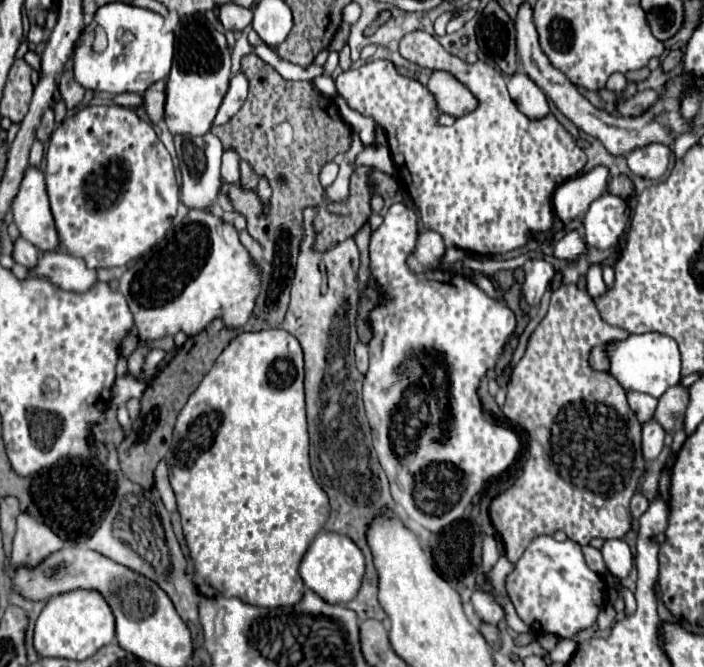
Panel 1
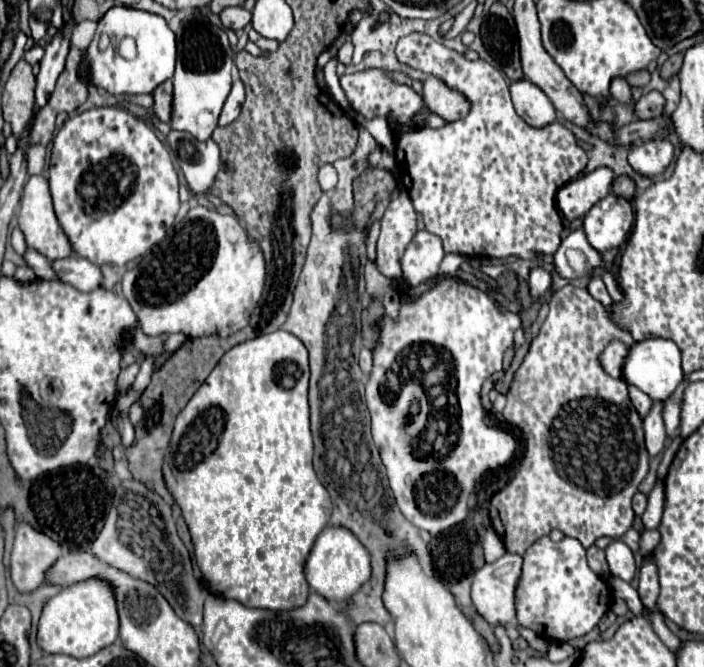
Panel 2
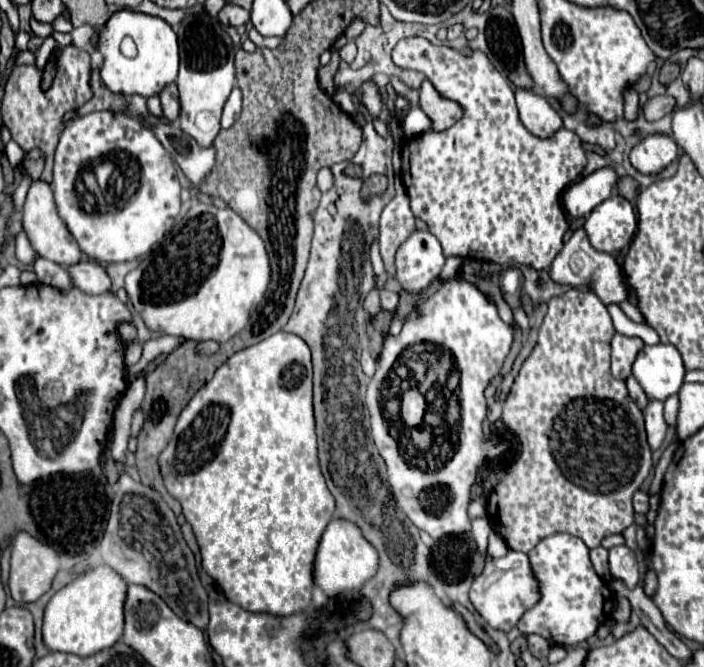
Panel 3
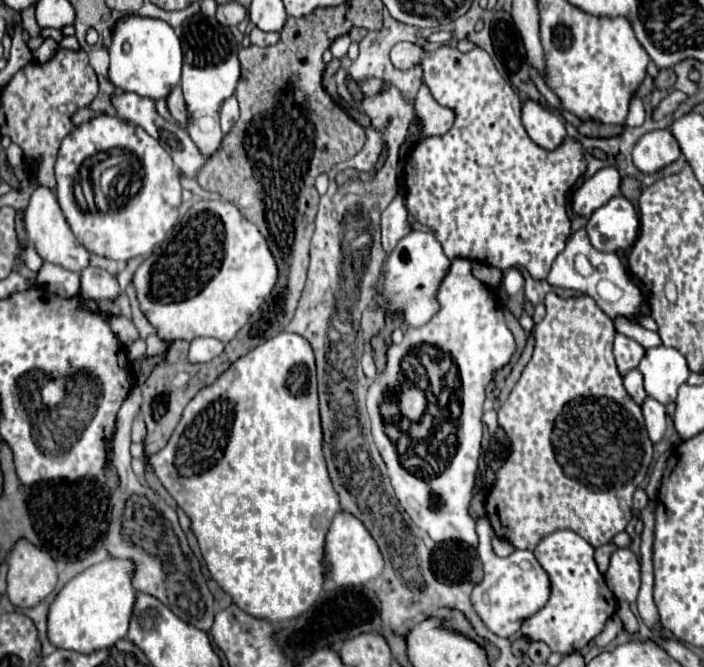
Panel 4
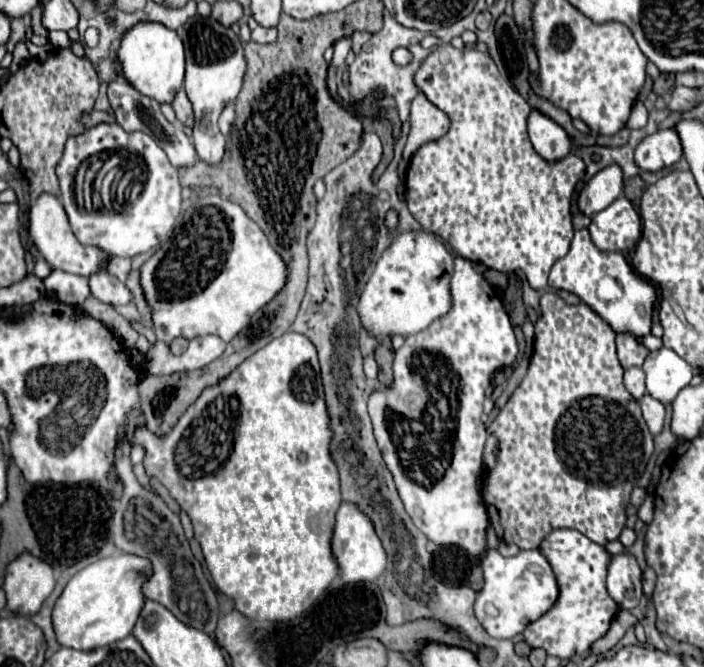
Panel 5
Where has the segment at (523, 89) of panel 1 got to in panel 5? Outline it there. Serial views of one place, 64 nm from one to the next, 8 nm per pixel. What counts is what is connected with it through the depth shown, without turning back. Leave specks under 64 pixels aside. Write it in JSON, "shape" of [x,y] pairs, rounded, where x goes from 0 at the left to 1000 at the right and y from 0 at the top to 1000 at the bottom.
{"shape":[[[756,162],[750,174],[750,201],[761,228],[781,243],[804,234],[813,222],[804,195],[761,162]]]}

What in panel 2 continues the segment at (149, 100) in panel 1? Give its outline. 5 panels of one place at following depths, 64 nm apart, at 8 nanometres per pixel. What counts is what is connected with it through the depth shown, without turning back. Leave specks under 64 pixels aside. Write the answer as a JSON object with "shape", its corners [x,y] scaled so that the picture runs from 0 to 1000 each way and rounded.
{"shape":[[[236,120],[233,126],[227,126],[227,132],[222,132],[222,138],[216,138],[219,147],[219,171],[227,183],[239,183],[241,180],[241,165],[244,165],[244,120]]]}

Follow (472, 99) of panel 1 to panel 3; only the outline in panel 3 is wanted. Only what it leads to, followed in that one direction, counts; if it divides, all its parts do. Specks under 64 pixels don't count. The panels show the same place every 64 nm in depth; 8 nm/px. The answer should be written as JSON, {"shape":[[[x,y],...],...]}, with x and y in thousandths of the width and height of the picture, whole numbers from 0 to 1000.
{"shape":[[[602,120],[597,129],[597,162],[614,177],[614,195],[634,195],[656,174],[653,156],[625,144],[611,120]]]}

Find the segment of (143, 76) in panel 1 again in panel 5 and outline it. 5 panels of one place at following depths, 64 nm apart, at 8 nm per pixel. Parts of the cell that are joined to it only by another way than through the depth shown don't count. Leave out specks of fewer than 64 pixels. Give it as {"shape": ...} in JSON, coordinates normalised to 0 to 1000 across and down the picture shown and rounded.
{"shape":[[[199,33],[188,39],[170,60],[165,87],[173,99],[173,114],[199,141],[224,153],[244,153],[247,141],[261,126],[261,69],[253,51],[227,33]]]}

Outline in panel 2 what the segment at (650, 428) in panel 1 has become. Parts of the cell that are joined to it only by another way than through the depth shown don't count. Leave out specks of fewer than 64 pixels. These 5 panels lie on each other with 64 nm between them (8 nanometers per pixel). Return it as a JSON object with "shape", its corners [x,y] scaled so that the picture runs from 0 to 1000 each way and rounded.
{"shape":[[[932,603],[923,615],[923,621],[915,627],[915,654],[918,654],[918,675],[920,684],[932,684],[943,672],[946,660],[946,645],[943,645],[943,630],[940,630],[940,603]]]}

